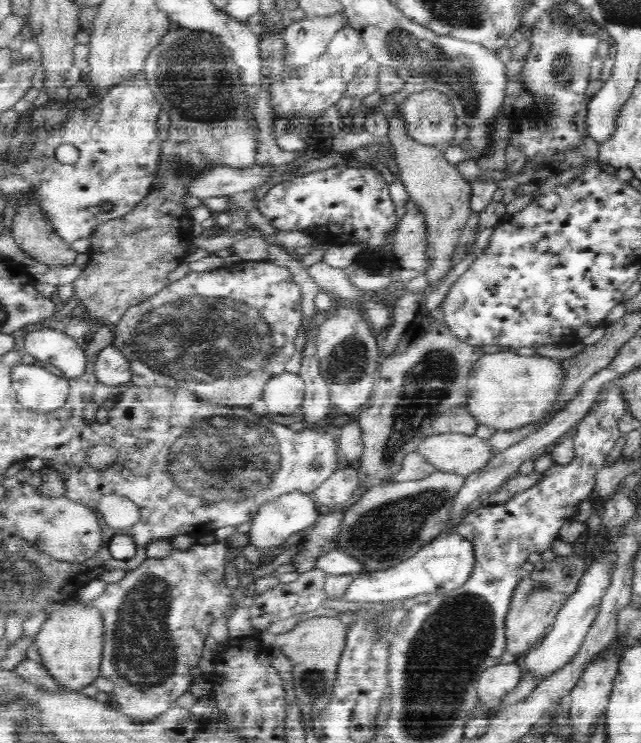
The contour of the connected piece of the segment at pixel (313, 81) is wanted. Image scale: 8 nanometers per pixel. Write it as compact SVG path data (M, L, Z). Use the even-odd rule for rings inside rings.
M350 25L340 27L327 45L324 54L318 58L317 62L309 65L296 77L282 75L282 63L279 58L279 48L281 47L281 34L276 40L262 38L259 40L261 53L274 51L273 72L275 72L275 82L272 85L272 106L276 110L276 116L287 116L292 118L296 113L304 116L320 117L324 110L330 108L343 96L344 89L357 76L357 71L371 60L371 54L365 45L364 39Z

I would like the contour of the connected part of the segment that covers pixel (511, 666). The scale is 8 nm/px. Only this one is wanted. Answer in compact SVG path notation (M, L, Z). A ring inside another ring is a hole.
M500 662L487 668L478 679L479 702L495 713L503 705L508 692L514 690L521 674L520 666L514 662Z

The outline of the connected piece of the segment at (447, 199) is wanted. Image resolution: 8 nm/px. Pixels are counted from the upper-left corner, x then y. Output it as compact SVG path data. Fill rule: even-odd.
M404 87L384 97L384 102L378 110L382 110L384 120L388 122L387 136L396 151L395 161L400 172L400 181L414 209L422 215L426 229L425 257L426 268L423 270L428 286L438 286L446 280L456 266L454 256L458 252L462 230L471 216L471 181L461 173L459 165L448 162L445 157L444 146L430 144L416 140L408 131L408 123L404 119L403 106L408 100L410 92Z

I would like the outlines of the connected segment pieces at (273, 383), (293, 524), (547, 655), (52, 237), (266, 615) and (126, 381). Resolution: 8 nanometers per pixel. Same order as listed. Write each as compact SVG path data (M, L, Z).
M284 371L265 382L260 404L272 414L291 414L300 410L303 404L304 383L296 373Z
M302 490L284 492L284 494L265 502L252 519L251 530L248 533L250 544L260 553L263 553L268 548L282 544L290 535L305 529L316 520L319 515L317 505L318 502L313 497L313 494Z
M591 563L591 570L584 574L583 580L580 581L579 589L568 598L566 604L559 610L556 620L548 630L544 640L538 648L529 651L522 666L532 669L536 673L540 673L540 679L561 667L562 663L569 661L577 649L577 646L583 641L588 627L595 619L596 611L600 604L600 597L603 595L604 589L608 586L609 574L613 570L614 563Z
M34 187L22 189L17 197L16 210L10 228L10 235L20 246L37 262L46 263L47 265L72 264L78 252L74 251L67 242L64 242L53 229L52 221L45 214L44 205L38 199L38 191Z
M318 567L306 572L306 574L301 574L293 582L279 583L270 592L255 597L252 606L249 608L252 626L258 631L263 631L280 619L318 609L324 602L323 585L327 578L326 571Z
M107 346L96 357L93 376L102 386L117 390L133 383L132 368L125 361L123 354L111 346Z

